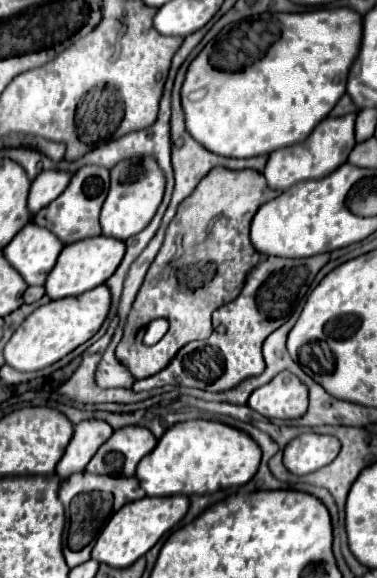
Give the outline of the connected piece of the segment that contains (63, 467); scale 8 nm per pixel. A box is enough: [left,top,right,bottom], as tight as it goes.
[56,420,112,480]

